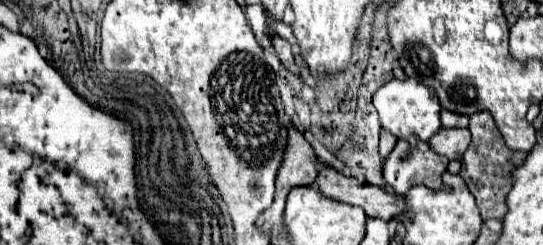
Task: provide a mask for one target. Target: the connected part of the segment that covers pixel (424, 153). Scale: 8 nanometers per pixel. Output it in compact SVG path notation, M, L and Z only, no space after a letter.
M399 140L383 162L383 178L399 196L405 196L415 184L441 190L441 176L447 170L447 164L449 160L431 148L409 148L409 144Z

